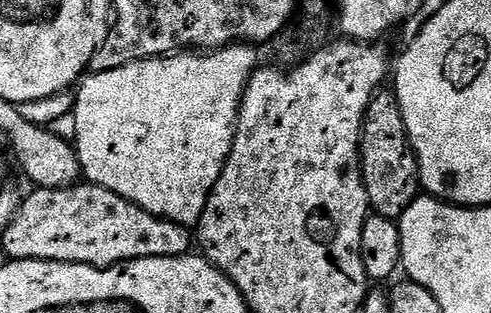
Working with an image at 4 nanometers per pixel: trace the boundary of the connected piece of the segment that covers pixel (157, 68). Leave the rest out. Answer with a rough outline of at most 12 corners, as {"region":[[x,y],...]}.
{"region":[[239,43],[133,60],[76,104],[83,179],[196,226],[258,64]]}

